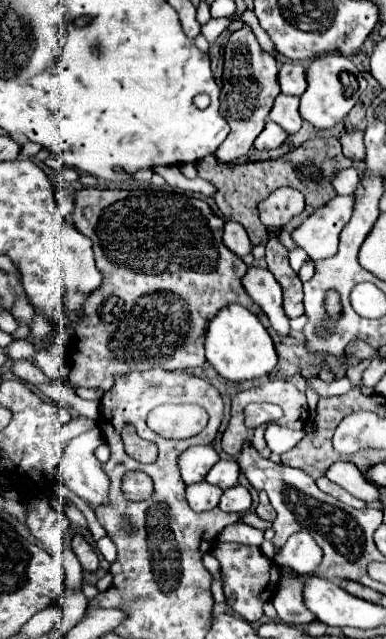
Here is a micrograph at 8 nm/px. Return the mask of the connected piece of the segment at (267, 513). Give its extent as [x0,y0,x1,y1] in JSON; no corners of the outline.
[255,492,276,521]

